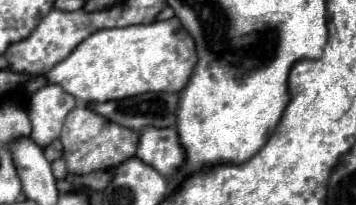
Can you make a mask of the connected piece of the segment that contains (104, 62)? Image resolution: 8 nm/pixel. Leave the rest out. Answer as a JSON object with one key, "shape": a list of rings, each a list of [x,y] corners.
{"shape":[[[172,17],[150,25],[130,25],[120,29],[100,29],[84,39],[64,61],[46,73],[48,83],[60,83],[62,89],[84,103],[102,103],[134,97],[148,91],[180,93],[198,63],[192,35]]]}

